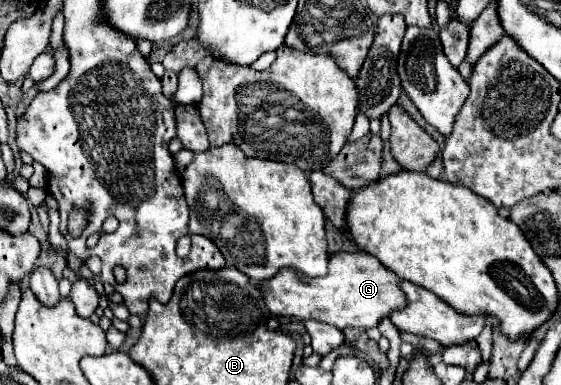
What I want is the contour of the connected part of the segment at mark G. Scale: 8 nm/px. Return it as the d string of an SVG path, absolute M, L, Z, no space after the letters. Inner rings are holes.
M358 250L358 252L330 254L328 274L326 276L310 278L310 276L304 276L302 272L296 272L294 268L282 268L276 276L264 280L258 288L262 292L262 298L264 298L266 306L268 306L268 310L274 316L290 316L290 318L298 318L298 320L318 320L318 322L332 324L332 326L336 326L340 330L344 330L348 326L368 330L368 328L378 326L378 322L382 318L386 318L392 310L404 308L406 298L404 298L402 290L398 288L398 280L400 278L392 270L388 270L378 258L374 258L368 252Z

